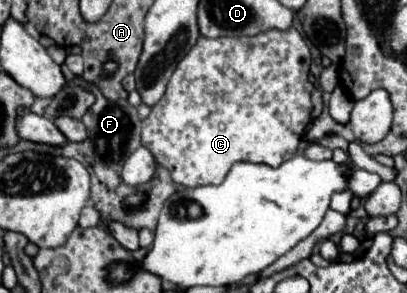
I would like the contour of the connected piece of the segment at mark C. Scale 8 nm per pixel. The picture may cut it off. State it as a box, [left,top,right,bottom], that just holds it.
[141,27,313,187]

